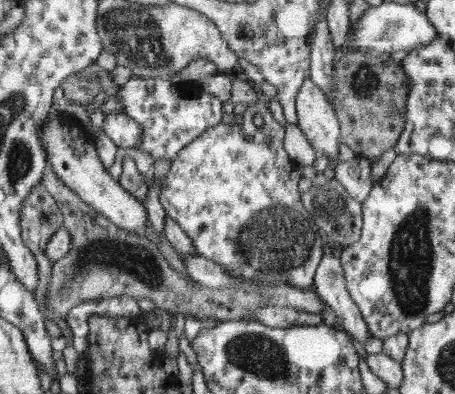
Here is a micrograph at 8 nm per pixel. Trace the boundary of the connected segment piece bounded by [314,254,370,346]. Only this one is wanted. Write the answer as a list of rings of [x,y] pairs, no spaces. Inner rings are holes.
[[[332,254],[323,258],[316,269],[314,290],[336,314],[340,330],[352,334],[352,338],[356,338],[360,346],[370,340],[368,325],[346,288],[341,259],[333,257]]]

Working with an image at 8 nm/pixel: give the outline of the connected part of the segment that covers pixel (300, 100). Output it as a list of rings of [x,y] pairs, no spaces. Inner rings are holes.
[[[310,78],[302,82],[296,94],[295,107],[298,126],[312,144],[317,155],[328,156],[330,161],[339,156],[342,124],[335,114],[332,102]]]

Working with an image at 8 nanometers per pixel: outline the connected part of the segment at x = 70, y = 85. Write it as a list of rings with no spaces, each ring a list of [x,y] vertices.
[[[97,63],[84,71],[74,73],[64,82],[64,96],[73,103],[90,108],[92,100],[98,92],[104,91],[106,96],[118,96],[122,86],[114,84],[111,72],[103,70]]]

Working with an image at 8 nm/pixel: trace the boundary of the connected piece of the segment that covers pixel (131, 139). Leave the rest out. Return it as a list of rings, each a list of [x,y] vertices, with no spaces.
[[[118,113],[105,115],[97,120],[118,147],[136,148],[142,141],[142,128],[130,115]]]

